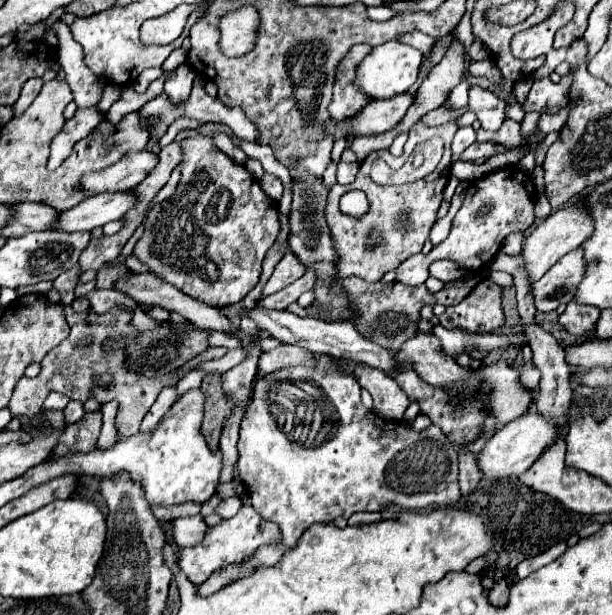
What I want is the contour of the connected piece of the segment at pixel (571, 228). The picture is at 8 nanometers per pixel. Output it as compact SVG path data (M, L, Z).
M575 201L567 209L555 211L553 215L549 215L543 223L539 223L533 229L533 233L527 237L527 241L523 245L523 253L521 253L523 259L525 259L525 273L527 273L531 283L541 279L561 257L565 257L565 253L577 249L587 237L591 237L593 223L591 223L591 217L585 211L587 211L585 205Z

